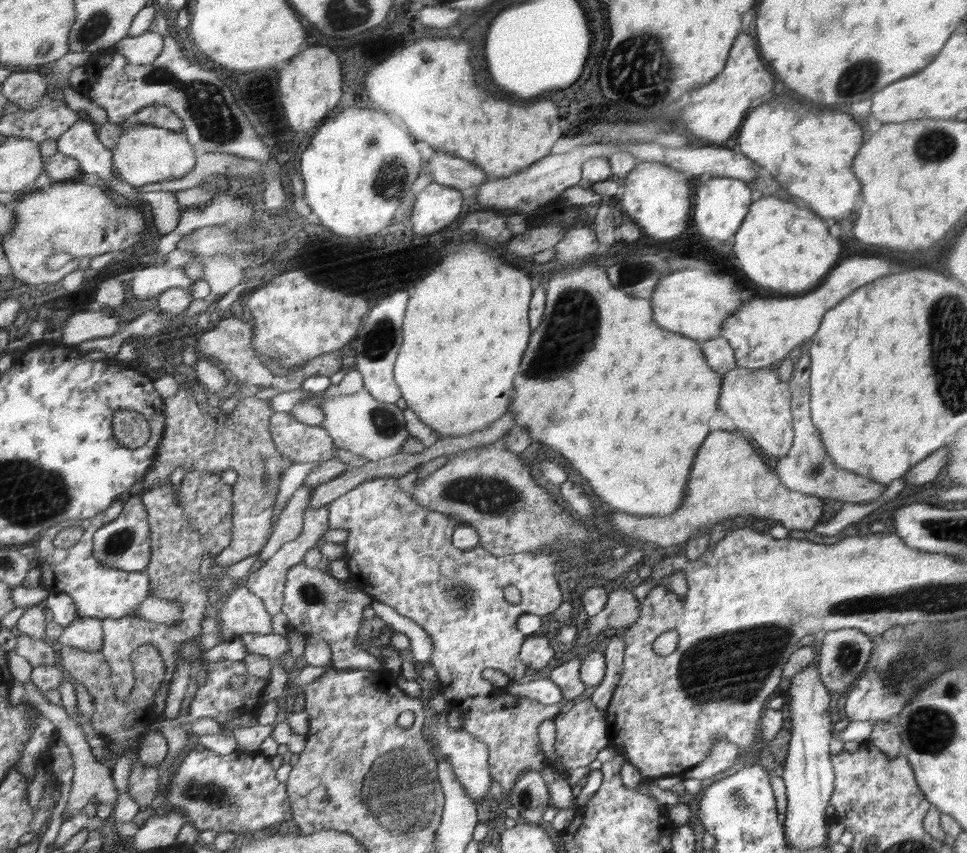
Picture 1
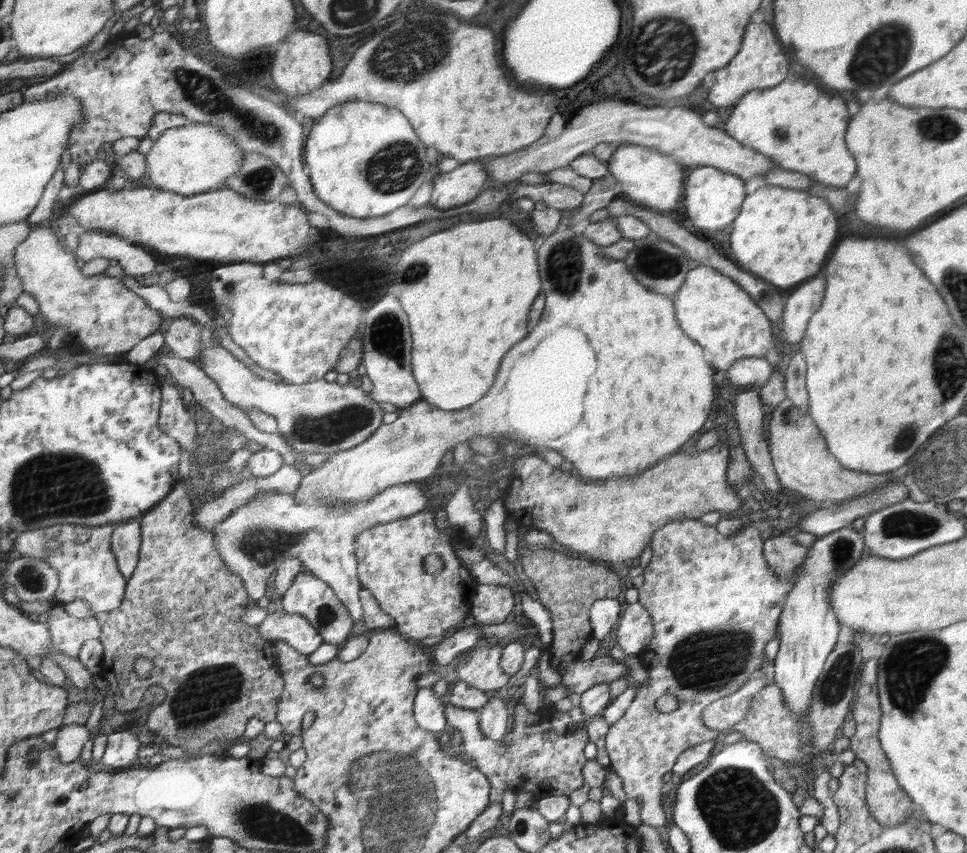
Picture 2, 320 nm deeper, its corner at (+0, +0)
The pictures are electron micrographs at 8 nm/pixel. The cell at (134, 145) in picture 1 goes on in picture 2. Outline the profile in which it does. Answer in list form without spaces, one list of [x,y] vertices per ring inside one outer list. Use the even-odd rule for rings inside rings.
[[[189,122],[186,126],[170,128],[154,141],[145,156],[148,178],[152,186],[190,196],[218,188],[237,174],[245,160],[243,150],[226,131],[208,124]]]

